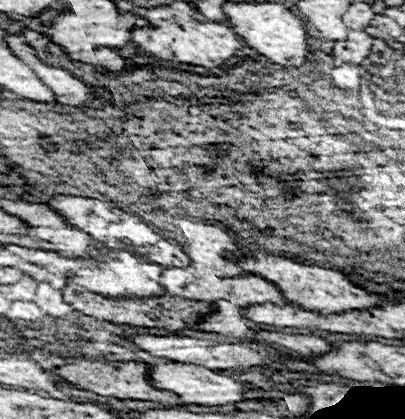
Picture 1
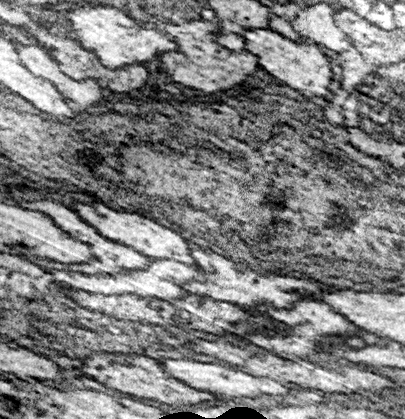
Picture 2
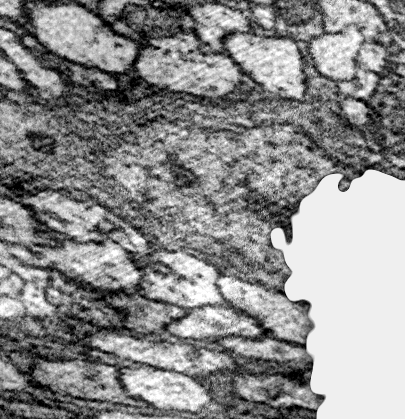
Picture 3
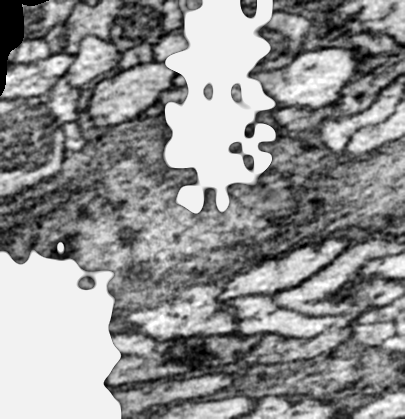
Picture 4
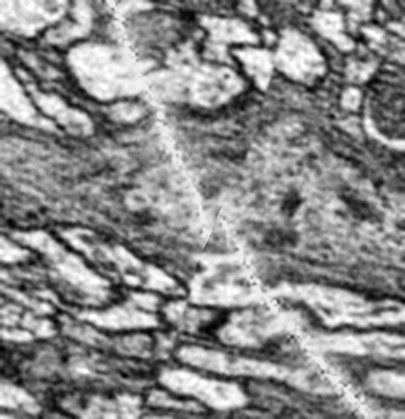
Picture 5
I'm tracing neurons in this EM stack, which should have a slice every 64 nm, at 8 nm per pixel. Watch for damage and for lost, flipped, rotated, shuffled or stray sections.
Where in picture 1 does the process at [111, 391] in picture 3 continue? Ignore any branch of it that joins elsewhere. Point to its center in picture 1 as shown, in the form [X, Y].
[126, 380]

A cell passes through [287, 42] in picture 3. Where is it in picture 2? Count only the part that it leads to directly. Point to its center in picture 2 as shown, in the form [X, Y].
[305, 68]

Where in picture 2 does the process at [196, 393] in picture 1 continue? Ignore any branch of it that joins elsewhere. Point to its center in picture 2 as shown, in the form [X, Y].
[223, 383]

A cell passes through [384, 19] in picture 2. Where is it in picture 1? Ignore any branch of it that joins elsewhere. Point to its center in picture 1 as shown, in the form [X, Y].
[402, 16]

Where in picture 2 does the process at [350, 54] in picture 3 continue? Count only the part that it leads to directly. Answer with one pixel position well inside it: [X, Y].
[318, 23]

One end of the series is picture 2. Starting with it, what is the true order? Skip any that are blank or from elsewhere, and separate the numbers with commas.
2, 4, 5, 1, 3

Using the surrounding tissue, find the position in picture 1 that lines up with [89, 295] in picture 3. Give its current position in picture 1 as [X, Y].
[104, 291]

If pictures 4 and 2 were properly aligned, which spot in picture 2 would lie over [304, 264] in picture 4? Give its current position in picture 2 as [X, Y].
[100, 219]

